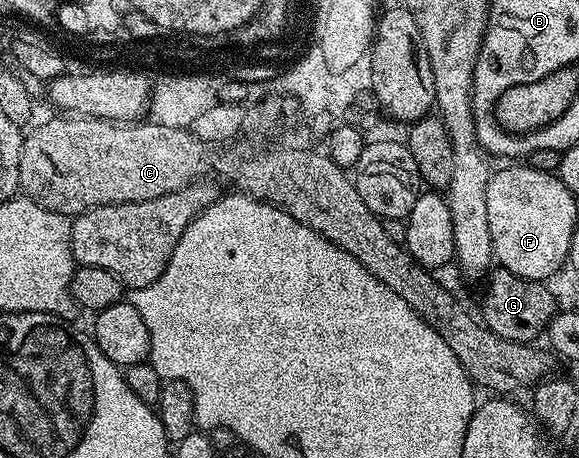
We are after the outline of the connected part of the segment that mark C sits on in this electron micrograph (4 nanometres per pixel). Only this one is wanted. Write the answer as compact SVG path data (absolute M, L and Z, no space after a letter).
M74 113L56 114L56 119L47 119L32 135L28 134L23 141L21 161L19 162L19 185L22 194L32 199L50 211L56 211L68 217L82 215L83 212L94 207L104 207L114 203L136 203L137 201L153 201L153 197L165 197L165 193L173 193L182 187L204 178L207 167L216 171L223 179L232 179L238 190L245 195L252 195L255 199L274 203L283 211L294 215L297 221L313 229L321 237L325 237L333 245L345 249L377 281L389 285L405 305L409 305L422 317L432 329L453 349L453 357L461 361L465 373L471 378L476 388L483 387L487 393L511 393L519 391L522 387L530 388L548 374L547 359L535 348L535 345L514 343L505 337L497 337L478 318L475 319L455 300L451 291L446 291L432 272L422 267L411 256L406 246L392 241L383 228L383 220L374 215L361 201L361 193L357 193L353 180L349 177L340 177L339 170L328 163L328 159L309 155L307 152L298 152L294 147L272 146L272 151L255 151L252 155L238 155L235 151L214 151L207 147L203 139L194 135L194 130L186 127L169 128L168 125L153 124L150 121L136 121L122 123L116 119L98 119L93 115L76 115Z

